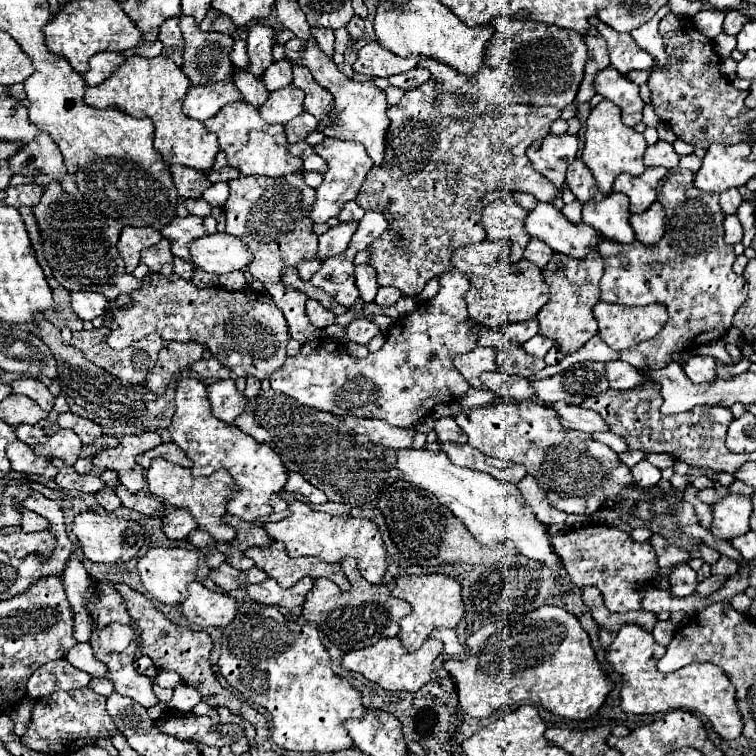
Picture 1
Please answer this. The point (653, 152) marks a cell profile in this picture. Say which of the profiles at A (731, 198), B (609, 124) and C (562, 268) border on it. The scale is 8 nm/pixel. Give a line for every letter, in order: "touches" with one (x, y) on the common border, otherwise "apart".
A: apart
B: touches (642, 156)
C: apart

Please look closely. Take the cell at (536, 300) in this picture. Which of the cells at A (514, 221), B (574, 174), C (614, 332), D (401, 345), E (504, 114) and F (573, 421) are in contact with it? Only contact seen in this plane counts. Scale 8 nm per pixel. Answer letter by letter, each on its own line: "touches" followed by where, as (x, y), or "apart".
A: touches (510, 248)
B: apart
C: apart
D: touches (466, 292)
E: touches (462, 246)
F: apart

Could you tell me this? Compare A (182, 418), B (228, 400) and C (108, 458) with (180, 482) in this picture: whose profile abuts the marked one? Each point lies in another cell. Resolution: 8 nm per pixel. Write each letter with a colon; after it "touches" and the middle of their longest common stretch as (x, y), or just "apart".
A: touches (213, 473)
B: apart
C: touches (145, 479)

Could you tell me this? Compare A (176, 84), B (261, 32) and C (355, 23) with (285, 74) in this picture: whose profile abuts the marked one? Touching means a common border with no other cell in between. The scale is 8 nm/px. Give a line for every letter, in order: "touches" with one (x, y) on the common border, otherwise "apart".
A: apart
B: touches (266, 68)
C: apart

